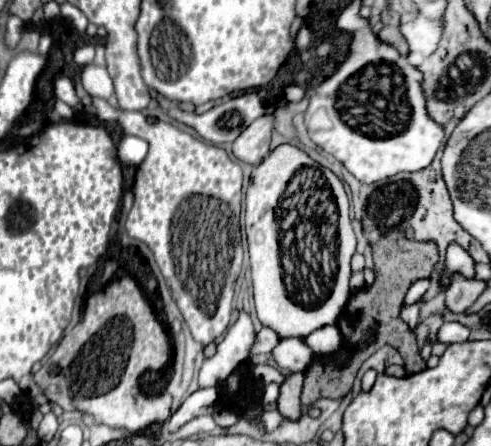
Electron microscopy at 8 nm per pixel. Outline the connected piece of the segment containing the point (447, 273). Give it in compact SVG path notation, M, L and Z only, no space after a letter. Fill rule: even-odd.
M451 244L447 248L447 258L445 258L445 270L443 270L443 284L449 284L451 276L455 272L461 272L467 278L473 278L473 260L471 256L457 244Z

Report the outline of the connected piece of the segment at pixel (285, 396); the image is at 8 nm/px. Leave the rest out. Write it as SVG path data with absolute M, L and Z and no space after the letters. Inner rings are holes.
M291 372L285 376L283 384L279 386L279 398L277 398L277 408L279 412L289 418L297 420L299 418L299 394L301 394L301 384L303 384L303 372Z

